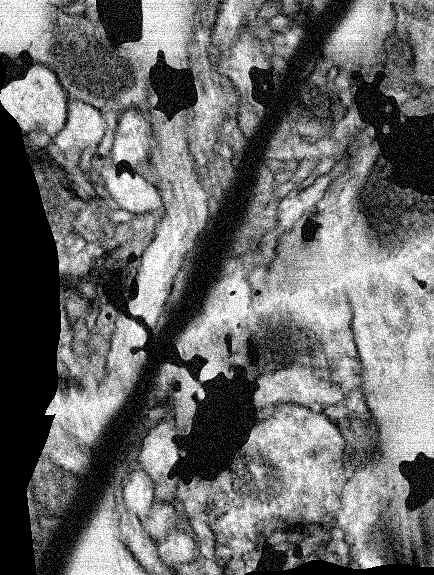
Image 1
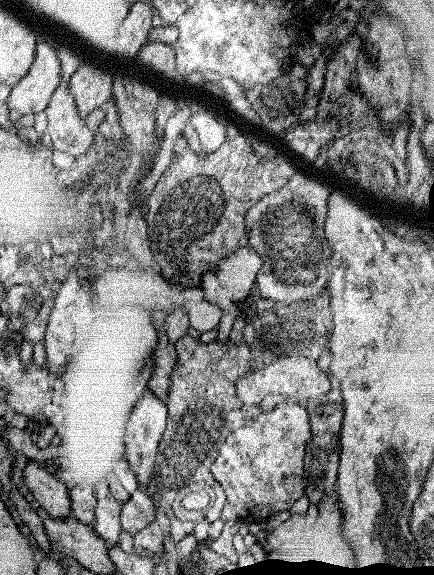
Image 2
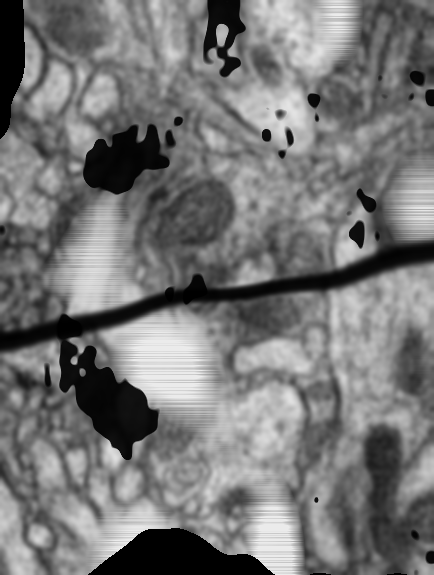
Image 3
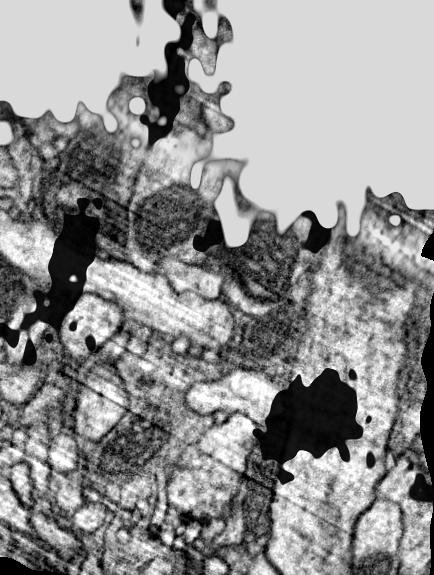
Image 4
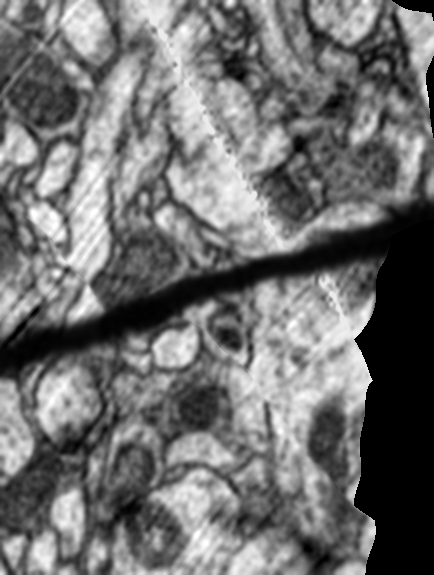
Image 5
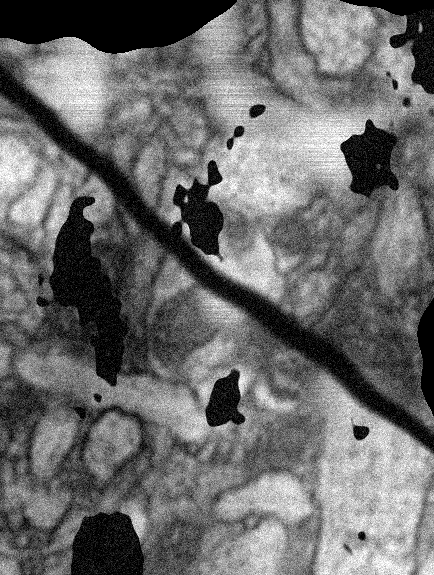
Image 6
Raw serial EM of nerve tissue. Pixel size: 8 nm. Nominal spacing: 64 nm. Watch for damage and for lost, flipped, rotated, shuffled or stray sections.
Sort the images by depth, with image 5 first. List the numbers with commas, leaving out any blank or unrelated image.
5, 1, 3, 2, 6, 4

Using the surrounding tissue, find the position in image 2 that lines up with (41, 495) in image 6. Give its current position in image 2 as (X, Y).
(60, 394)

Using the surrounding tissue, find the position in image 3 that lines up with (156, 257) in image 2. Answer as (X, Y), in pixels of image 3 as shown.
(166, 261)

